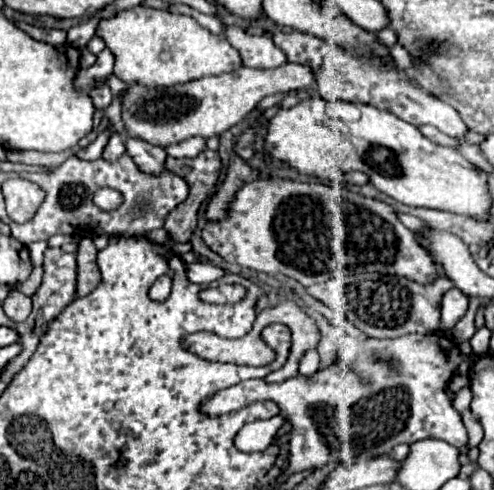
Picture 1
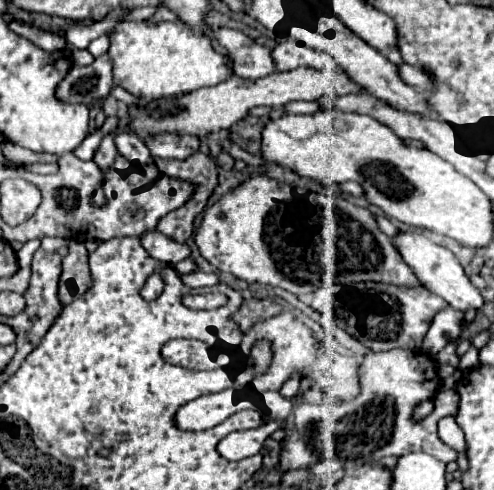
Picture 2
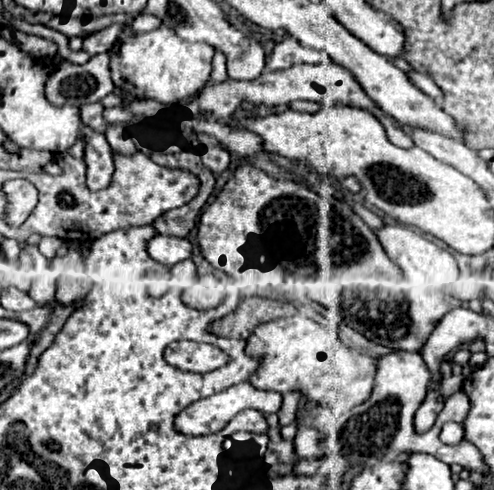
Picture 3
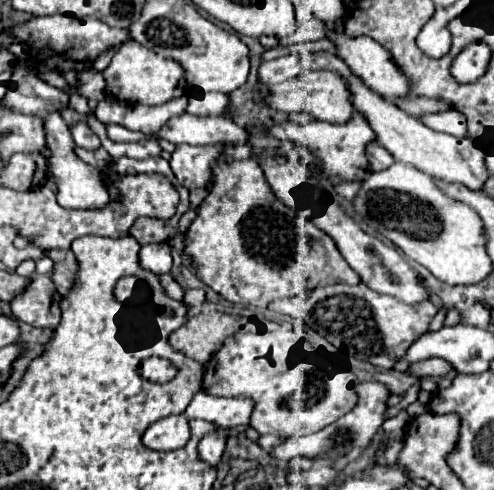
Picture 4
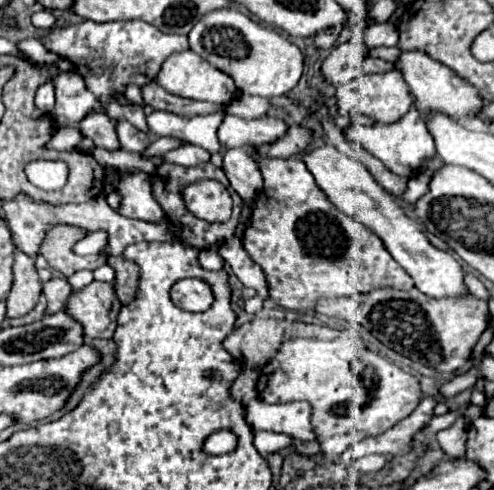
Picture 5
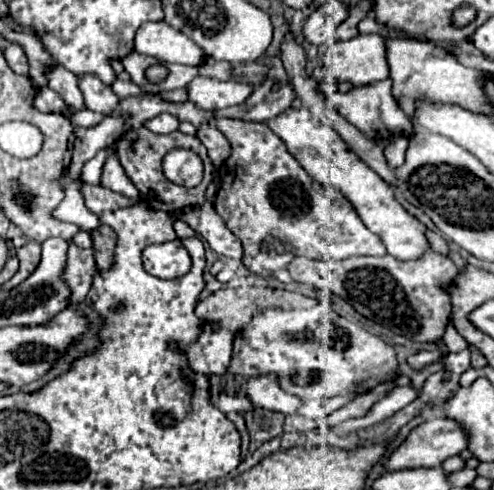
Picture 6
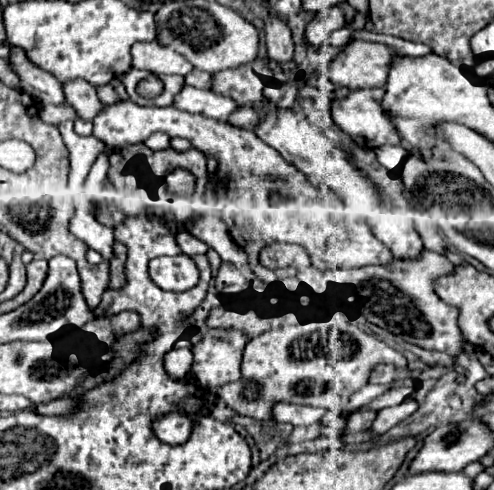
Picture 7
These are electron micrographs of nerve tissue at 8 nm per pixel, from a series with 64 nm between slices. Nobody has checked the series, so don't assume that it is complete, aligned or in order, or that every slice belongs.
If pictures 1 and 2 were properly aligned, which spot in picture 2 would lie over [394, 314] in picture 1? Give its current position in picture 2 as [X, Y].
[382, 328]

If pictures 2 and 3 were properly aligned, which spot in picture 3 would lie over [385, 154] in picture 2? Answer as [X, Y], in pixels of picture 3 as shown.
[380, 153]

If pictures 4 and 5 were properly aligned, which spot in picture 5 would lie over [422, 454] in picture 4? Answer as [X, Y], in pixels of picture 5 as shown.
[479, 459]

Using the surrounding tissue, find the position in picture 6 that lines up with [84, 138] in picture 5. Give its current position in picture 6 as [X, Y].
[57, 104]

